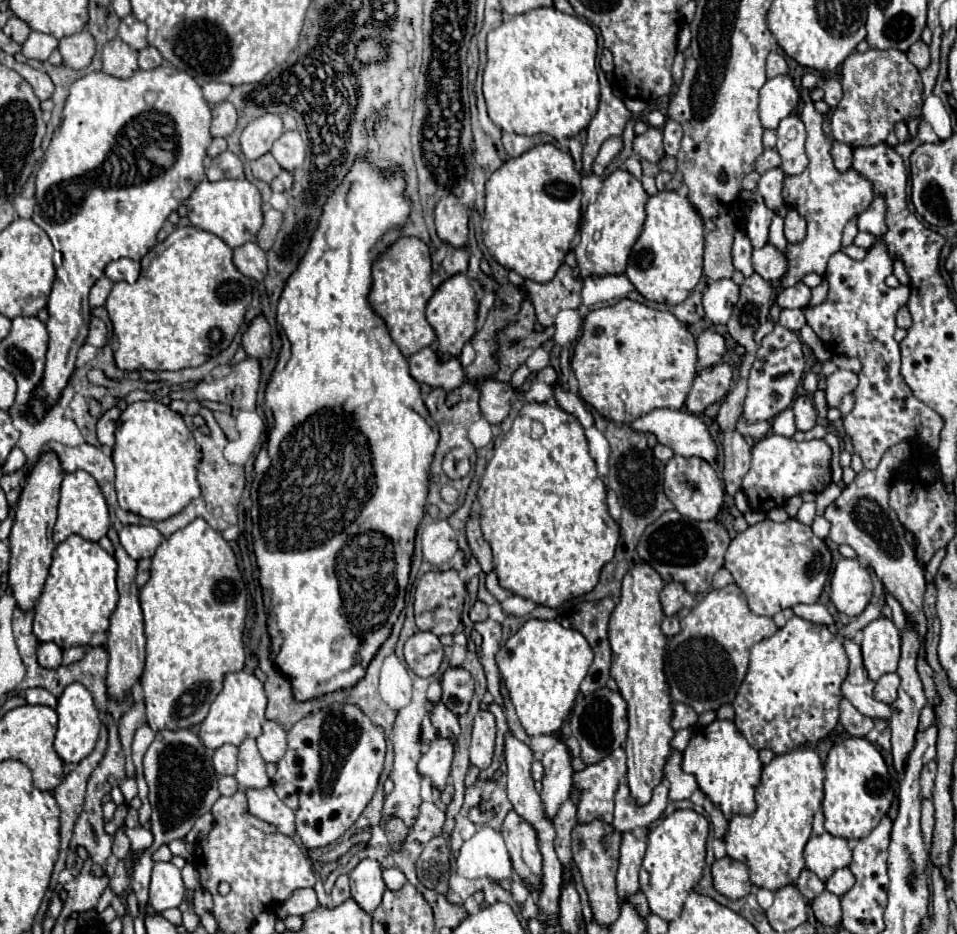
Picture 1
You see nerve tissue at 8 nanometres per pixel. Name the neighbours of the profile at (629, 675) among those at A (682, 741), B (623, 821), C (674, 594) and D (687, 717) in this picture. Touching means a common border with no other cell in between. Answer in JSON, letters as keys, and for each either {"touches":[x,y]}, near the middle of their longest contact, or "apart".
{"A":{"touches":[671,740]},"B":{"touches":[632,797]},"C":{"touches":[660,601]},"D":{"touches":[671,718]}}

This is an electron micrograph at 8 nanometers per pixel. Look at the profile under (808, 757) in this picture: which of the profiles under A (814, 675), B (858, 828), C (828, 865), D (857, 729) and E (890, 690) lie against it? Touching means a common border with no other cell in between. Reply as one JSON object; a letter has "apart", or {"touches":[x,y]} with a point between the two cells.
{"A":{"touches":[795,749]},"B":{"touches":[823,785]},"C":{"touches":[803,850]},"D":"apart","E":"apart"}

